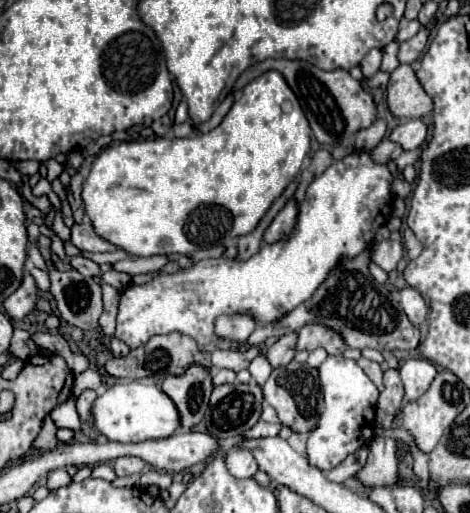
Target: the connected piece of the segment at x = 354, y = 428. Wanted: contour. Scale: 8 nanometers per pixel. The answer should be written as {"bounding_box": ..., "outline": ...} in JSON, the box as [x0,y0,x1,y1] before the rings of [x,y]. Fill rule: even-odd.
{"bounding_box":[307,355,379,473],"outline":[[[329,355],[319,367],[319,379],[323,389],[325,407],[321,411],[315,431],[307,437],[307,461],[323,473],[345,461],[349,453],[355,453],[363,445],[369,445],[375,437],[375,405],[379,399],[377,385],[365,375],[365,371],[353,361],[341,355]]]}

